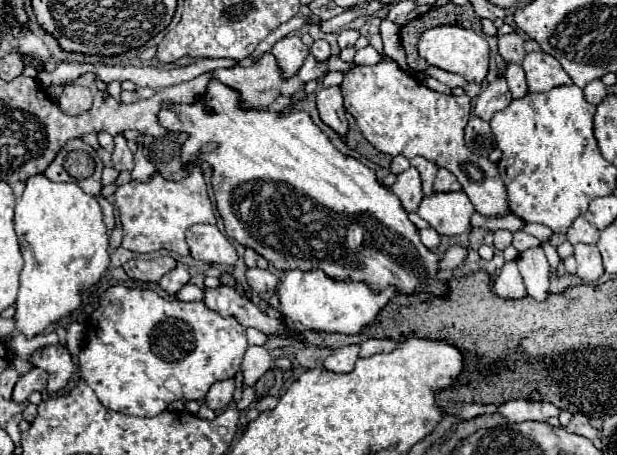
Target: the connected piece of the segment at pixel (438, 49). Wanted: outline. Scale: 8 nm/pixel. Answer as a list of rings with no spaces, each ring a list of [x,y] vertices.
[[[437,26],[425,30],[419,38],[419,56],[425,58],[431,66],[461,74],[467,82],[475,84],[481,84],[485,80],[489,68],[489,44],[485,36],[479,36],[477,32],[461,26]]]

